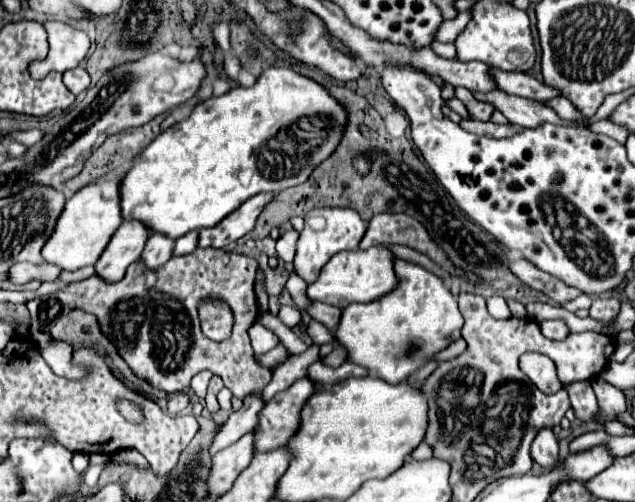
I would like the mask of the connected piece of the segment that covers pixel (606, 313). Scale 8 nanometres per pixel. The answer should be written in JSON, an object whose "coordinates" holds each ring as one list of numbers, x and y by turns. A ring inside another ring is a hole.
{"coordinates":[[595,299,591,309,589,309,589,315,597,321,611,321,619,311,619,301,615,299]]}

